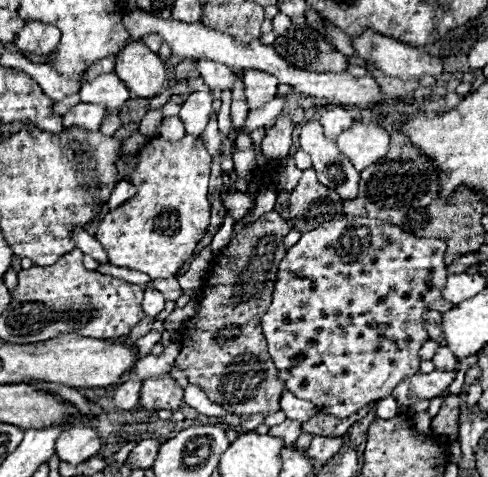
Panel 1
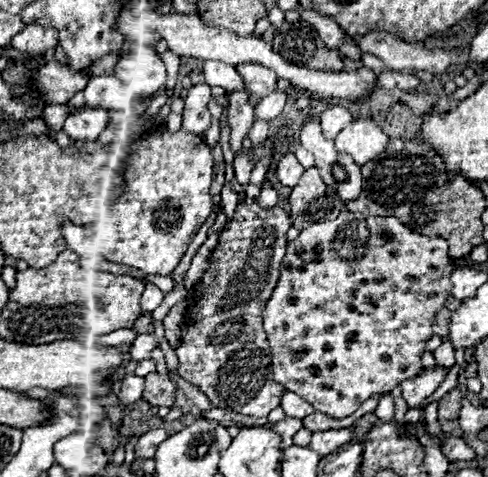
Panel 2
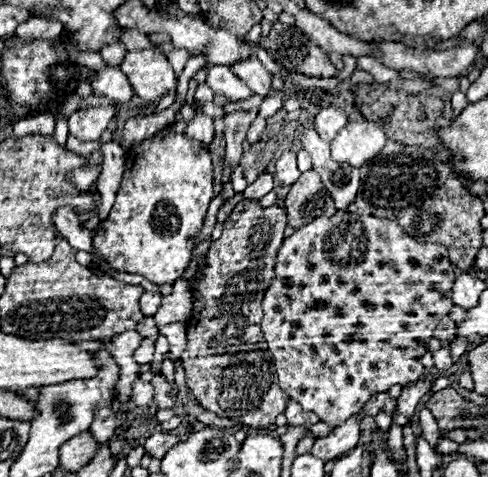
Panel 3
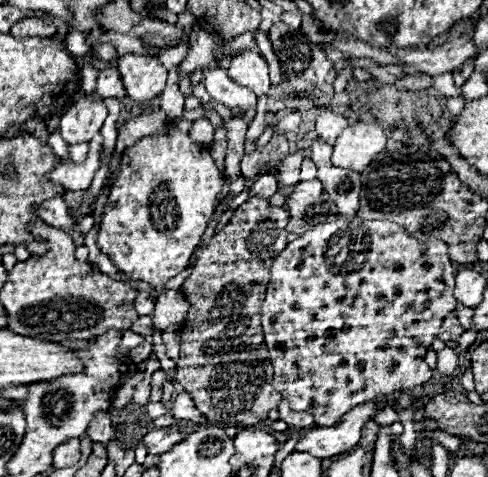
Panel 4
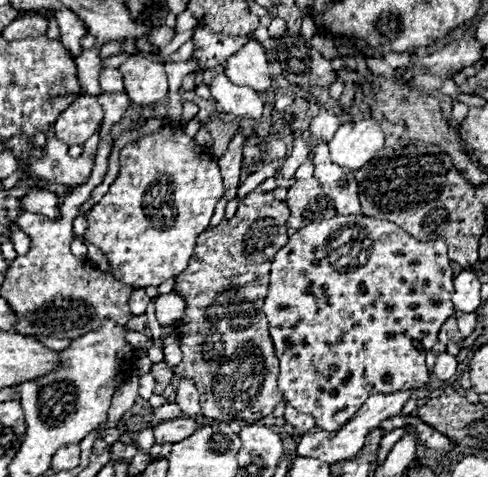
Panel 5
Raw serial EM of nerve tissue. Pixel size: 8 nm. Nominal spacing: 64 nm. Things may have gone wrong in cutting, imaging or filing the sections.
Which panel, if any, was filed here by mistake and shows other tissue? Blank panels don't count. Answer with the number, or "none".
none

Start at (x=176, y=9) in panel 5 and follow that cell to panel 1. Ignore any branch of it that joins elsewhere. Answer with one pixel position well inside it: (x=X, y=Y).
(x=187, y=10)

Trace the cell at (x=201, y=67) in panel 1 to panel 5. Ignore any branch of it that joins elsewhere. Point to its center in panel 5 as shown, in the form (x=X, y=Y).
(x=240, y=101)

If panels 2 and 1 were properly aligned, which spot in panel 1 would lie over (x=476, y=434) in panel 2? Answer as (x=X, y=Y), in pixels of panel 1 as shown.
(x=476, y=438)

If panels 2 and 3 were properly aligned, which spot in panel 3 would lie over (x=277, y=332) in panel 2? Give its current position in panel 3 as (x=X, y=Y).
(x=277, y=334)

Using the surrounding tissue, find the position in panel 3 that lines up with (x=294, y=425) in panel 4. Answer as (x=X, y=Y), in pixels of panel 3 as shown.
(x=300, y=429)

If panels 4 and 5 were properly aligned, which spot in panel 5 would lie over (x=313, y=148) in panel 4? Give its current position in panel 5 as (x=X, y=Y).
(x=311, y=146)

